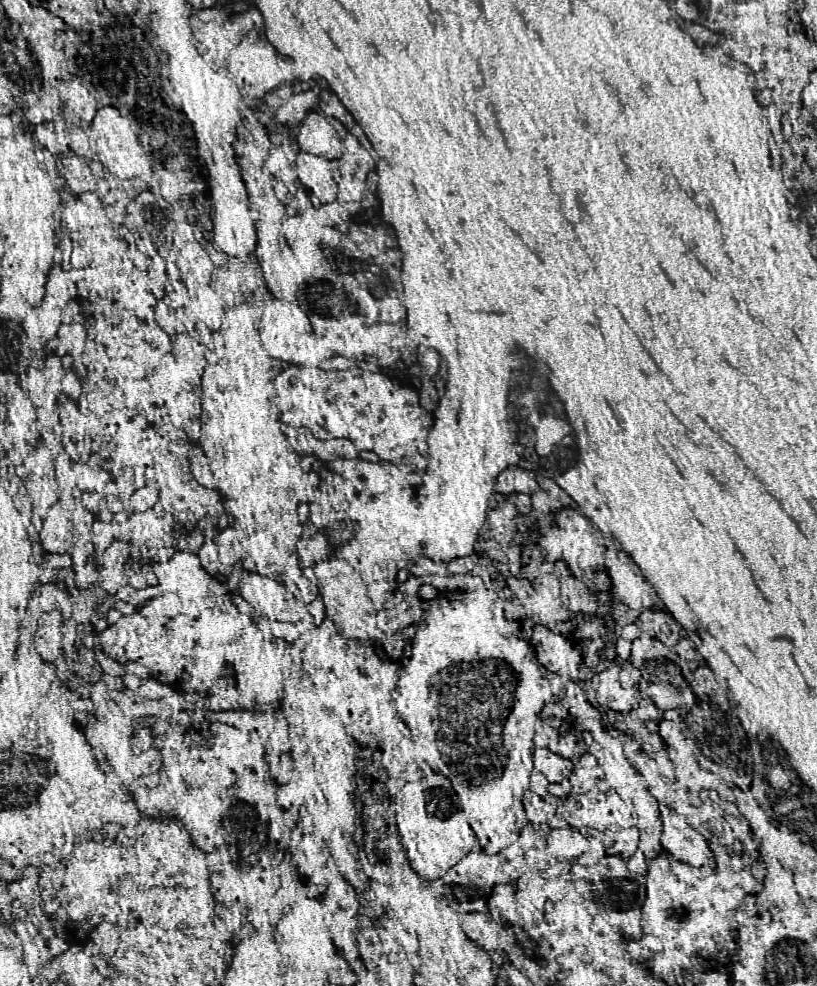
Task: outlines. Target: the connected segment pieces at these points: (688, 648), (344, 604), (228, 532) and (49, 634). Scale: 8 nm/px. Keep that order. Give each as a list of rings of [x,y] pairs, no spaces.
[[[679,638],[679,642],[675,644],[675,650],[677,650],[677,654],[681,656],[681,658],[685,658],[685,660],[697,660],[697,650],[693,648],[693,644],[687,640],[687,638]]]
[[[321,560],[309,566],[313,576],[321,586],[321,598],[327,606],[327,614],[337,624],[337,630],[343,638],[377,638],[381,630],[375,622],[375,608],[365,594],[365,586],[353,566],[345,560]]]
[[[225,528],[215,536],[215,542],[219,546],[219,558],[229,560],[231,564],[239,562],[243,556],[243,534],[235,528]]]
[[[39,612],[39,622],[35,630],[35,644],[39,646],[39,652],[45,660],[51,660],[59,652],[59,616],[57,612]]]

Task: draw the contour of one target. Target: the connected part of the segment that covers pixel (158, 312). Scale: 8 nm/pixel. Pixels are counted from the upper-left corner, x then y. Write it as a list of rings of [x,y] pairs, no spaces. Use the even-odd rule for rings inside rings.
[[[157,300],[157,304],[155,304],[155,320],[163,330],[173,328],[173,318],[171,318],[169,308],[167,308],[167,304],[163,300]]]

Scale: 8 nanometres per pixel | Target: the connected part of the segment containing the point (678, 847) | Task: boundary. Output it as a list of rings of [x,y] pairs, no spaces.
[[[679,814],[663,816],[663,822],[665,822],[663,848],[667,856],[705,870],[715,870],[711,844],[701,834],[697,834],[693,826],[685,822],[683,816]]]

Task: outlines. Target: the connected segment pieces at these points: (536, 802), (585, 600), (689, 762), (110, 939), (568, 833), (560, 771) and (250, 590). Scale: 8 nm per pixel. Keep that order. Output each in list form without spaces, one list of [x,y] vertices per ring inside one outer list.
[[[527,792],[525,794],[525,812],[527,812],[527,818],[533,822],[533,824],[541,824],[547,820],[547,814],[545,814],[545,798],[541,798],[539,794],[535,792]]]
[[[557,560],[555,562],[553,576],[561,584],[561,604],[569,612],[583,614],[583,616],[589,616],[589,614],[597,612],[597,600],[581,588],[581,584],[573,576],[573,572],[569,570],[569,566],[567,566],[565,560]]]
[[[661,720],[659,734],[669,748],[669,758],[675,764],[673,784],[677,790],[681,790],[685,794],[697,794],[699,790],[709,786],[709,788],[717,790],[721,796],[729,796],[729,802],[737,800],[733,784],[725,782],[723,778],[717,778],[717,774],[709,774],[709,770],[705,770],[697,762],[697,756],[695,756],[691,744],[683,738],[677,722]]]
[[[101,922],[93,932],[91,932],[91,938],[95,940],[95,944],[99,946],[101,954],[105,958],[109,958],[117,944],[119,944],[119,936],[117,936],[117,928],[113,926],[113,922]]]
[[[561,828],[561,830],[551,830],[547,848],[559,862],[573,860],[573,858],[581,858],[589,852],[589,840],[583,838],[573,828]]]
[[[539,748],[535,752],[535,766],[549,782],[561,782],[567,772],[567,760],[545,748]]]
[[[243,572],[237,590],[257,614],[269,620],[299,622],[308,613],[306,606],[299,604],[283,584],[261,572]]]

